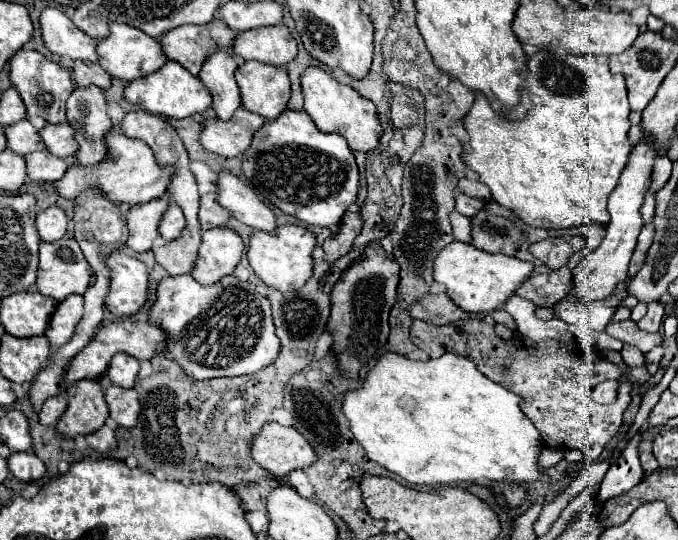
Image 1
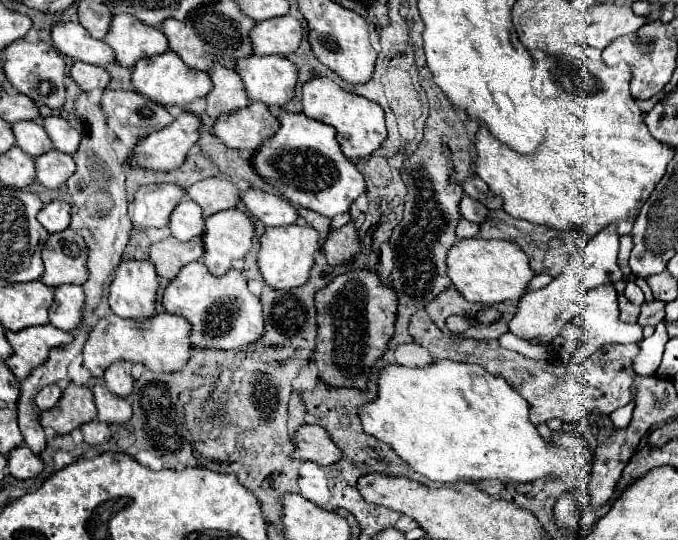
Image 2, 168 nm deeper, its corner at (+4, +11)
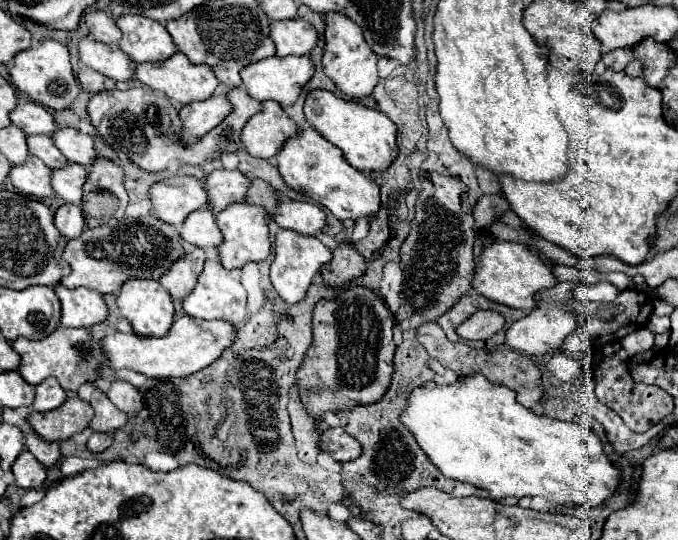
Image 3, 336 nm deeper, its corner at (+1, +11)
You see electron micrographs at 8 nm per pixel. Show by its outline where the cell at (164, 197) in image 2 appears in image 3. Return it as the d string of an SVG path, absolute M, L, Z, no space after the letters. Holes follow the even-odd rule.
M177 176L155 184L151 188L151 202L153 214L177 228L183 226L183 220L191 212L209 206L203 182L191 176Z

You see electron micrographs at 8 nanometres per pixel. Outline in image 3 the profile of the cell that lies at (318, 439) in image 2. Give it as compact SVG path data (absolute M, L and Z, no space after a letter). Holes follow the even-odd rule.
M329 428L327 432L323 432L323 444L321 450L325 450L329 456L333 456L339 462L349 462L359 458L361 454L361 444L349 436L343 428Z

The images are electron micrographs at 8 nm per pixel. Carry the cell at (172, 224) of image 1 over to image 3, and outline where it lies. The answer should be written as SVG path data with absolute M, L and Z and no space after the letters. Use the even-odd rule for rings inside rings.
M207 208L193 212L185 220L179 232L185 242L199 246L199 248L207 248L207 246L217 248L223 242L223 234L219 232L219 226L215 224L215 214Z

